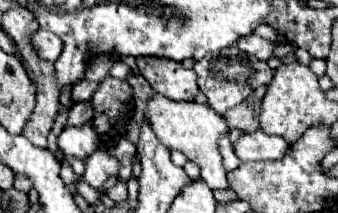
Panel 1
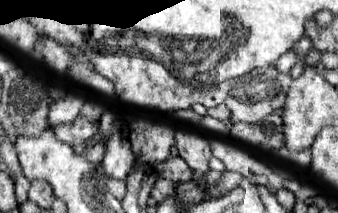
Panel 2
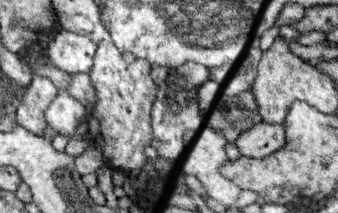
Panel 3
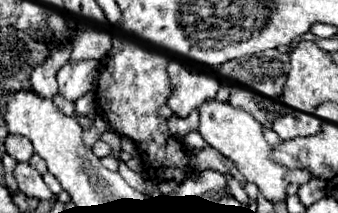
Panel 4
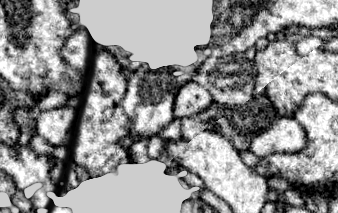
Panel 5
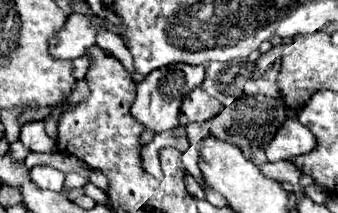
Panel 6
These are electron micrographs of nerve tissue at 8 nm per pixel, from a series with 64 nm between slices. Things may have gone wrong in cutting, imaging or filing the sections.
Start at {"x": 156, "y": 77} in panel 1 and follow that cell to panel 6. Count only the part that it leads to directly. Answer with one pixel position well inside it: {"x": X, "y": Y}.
{"x": 200, "y": 107}

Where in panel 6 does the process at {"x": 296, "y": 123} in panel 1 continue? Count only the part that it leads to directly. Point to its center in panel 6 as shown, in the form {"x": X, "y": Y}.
{"x": 311, "y": 64}

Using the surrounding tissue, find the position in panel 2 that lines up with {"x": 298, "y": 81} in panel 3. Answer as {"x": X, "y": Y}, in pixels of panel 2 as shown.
{"x": 329, "y": 103}

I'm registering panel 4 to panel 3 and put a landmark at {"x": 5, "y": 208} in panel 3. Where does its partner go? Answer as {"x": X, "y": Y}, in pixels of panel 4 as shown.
{"x": 20, "y": 175}

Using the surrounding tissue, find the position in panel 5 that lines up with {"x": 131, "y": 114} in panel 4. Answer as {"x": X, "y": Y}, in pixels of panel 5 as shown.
{"x": 85, "y": 145}

